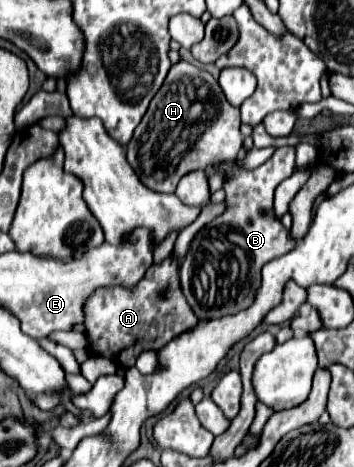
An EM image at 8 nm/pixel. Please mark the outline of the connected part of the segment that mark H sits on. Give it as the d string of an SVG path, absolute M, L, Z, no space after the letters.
M186 61L172 65L166 83L150 101L140 125L126 145L126 159L140 181L160 193L174 193L186 171L236 159L242 147L240 109L230 105L218 81Z

